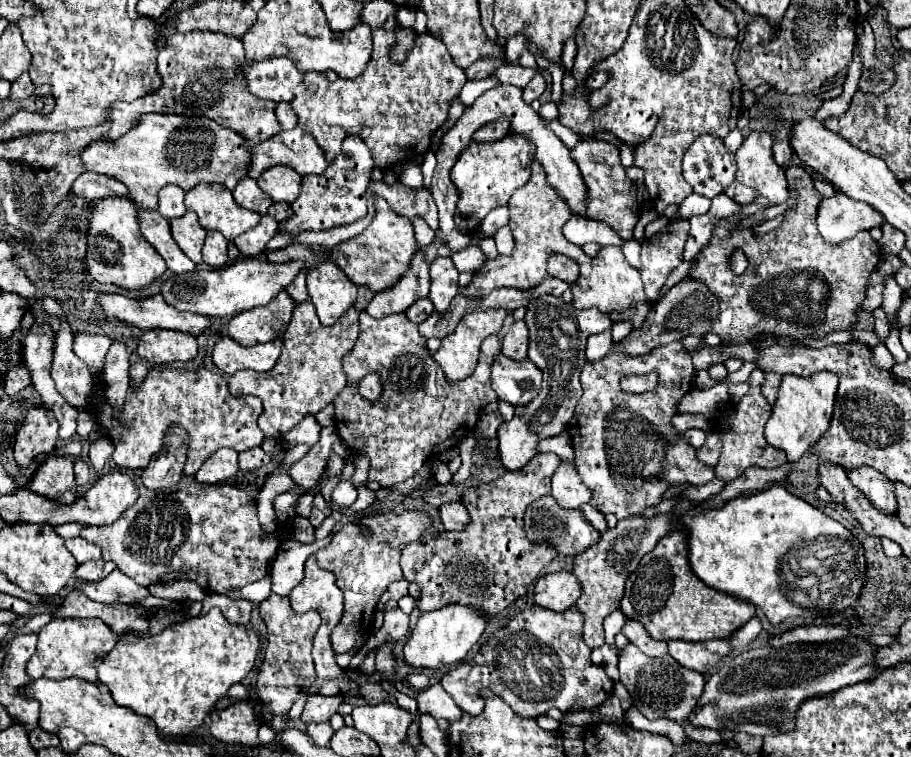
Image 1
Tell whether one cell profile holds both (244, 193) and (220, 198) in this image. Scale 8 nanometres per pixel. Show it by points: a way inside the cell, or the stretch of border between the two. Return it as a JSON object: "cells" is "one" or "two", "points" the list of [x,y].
{"cells":"two","points":[[232,192],[236,203],[240,207],[254,211],[254,213],[259,213],[262,216]]}

